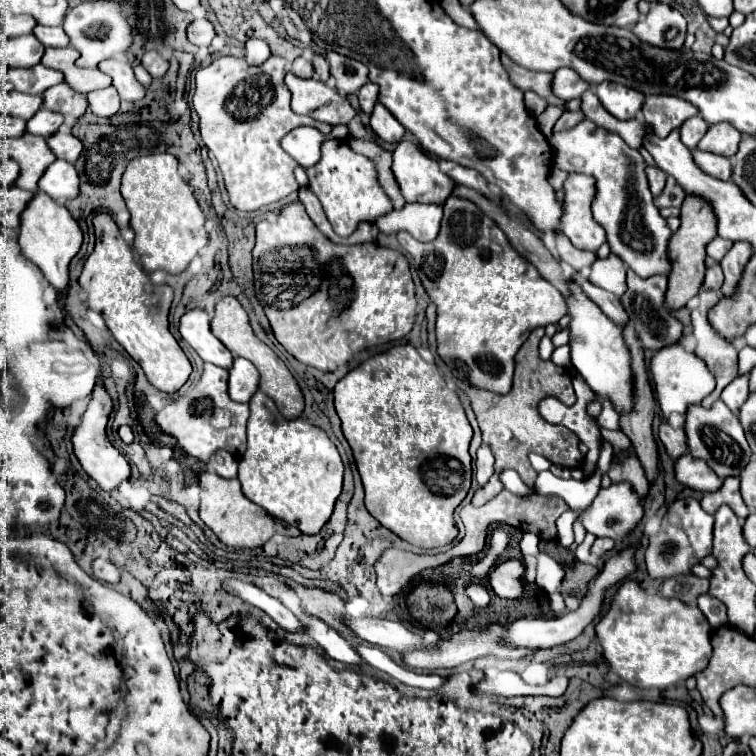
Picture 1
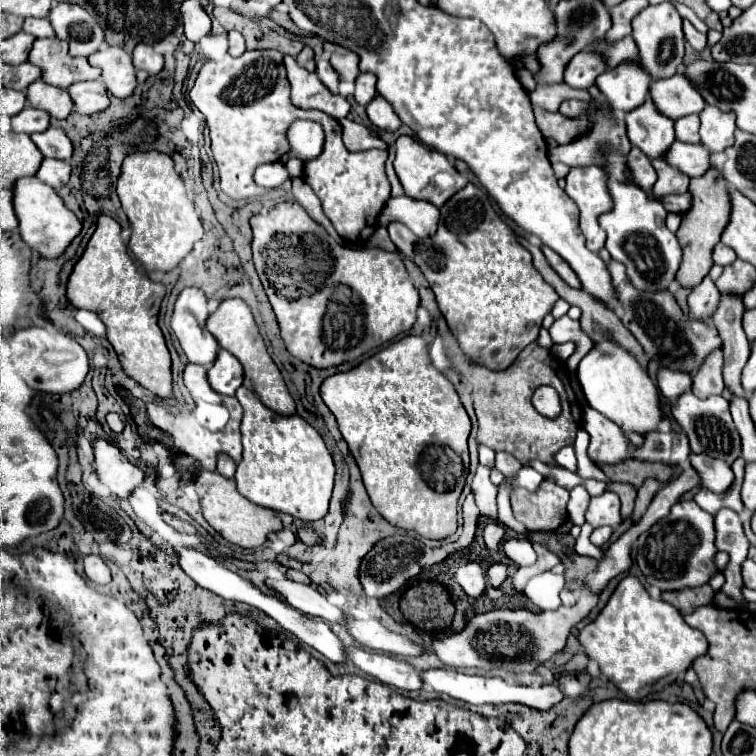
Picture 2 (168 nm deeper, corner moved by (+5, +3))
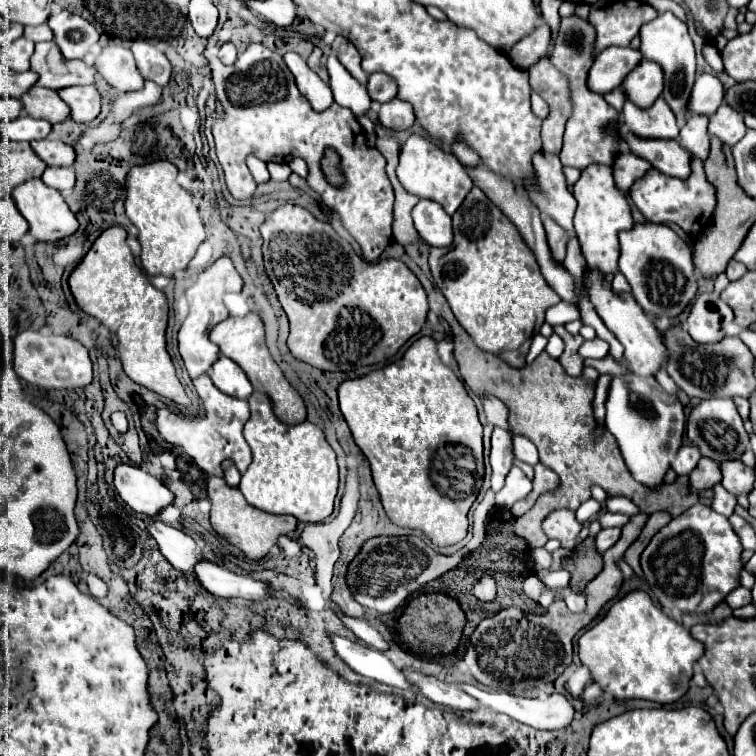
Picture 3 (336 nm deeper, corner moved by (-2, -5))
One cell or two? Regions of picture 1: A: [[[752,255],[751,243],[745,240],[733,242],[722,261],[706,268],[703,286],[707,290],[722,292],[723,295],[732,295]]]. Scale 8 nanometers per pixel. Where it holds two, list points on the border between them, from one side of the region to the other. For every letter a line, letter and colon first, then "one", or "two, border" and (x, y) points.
A: two, border (719, 261), (724, 278), (720, 288), (721, 291)

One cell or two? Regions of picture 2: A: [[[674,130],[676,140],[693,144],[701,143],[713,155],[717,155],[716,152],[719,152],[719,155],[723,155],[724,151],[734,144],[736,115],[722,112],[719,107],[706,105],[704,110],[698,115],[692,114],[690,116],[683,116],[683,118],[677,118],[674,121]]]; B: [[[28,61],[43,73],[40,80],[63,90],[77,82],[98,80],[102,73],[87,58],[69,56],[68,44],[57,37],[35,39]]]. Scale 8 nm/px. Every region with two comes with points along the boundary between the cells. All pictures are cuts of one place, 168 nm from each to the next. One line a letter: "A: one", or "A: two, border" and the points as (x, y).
A: two, border (698, 115), (699, 127), (697, 133), (700, 137), (700, 142)
B: one

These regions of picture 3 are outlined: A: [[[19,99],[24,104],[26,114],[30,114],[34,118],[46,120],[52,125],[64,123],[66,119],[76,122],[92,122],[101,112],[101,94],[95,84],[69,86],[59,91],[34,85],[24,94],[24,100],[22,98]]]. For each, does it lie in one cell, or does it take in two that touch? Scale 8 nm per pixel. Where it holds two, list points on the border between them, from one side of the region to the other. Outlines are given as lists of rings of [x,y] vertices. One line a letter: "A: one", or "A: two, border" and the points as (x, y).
A: two, border (58, 91), (57, 94), (70, 109), (70, 118)

